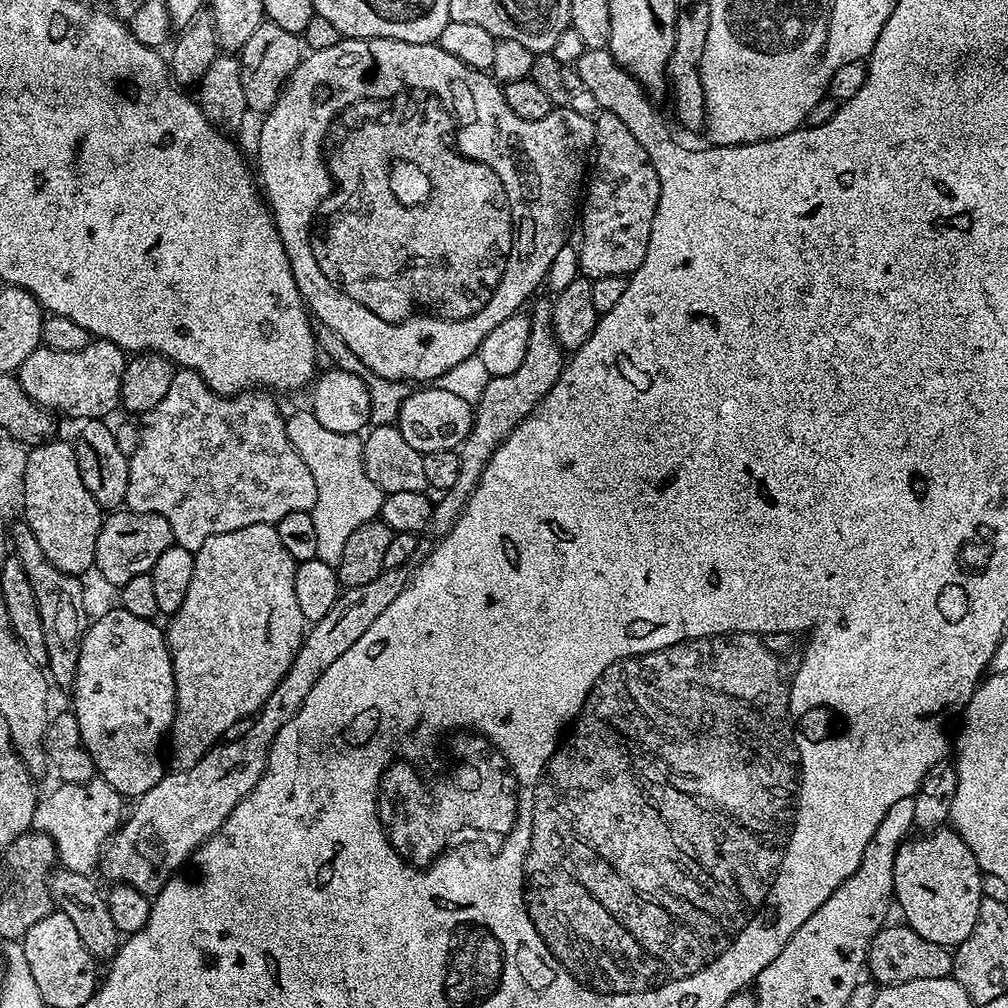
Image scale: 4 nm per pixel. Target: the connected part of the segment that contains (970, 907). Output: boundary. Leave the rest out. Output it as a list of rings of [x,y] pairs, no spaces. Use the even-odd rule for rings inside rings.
[[[951,827],[938,828],[927,834],[920,834],[917,840],[908,838],[901,844],[894,858],[892,879],[894,904],[904,911],[902,920],[905,925],[913,928],[928,942],[938,943],[952,950],[966,939],[970,930],[974,930],[974,922],[978,918],[978,906],[982,899],[980,879],[982,873],[974,854],[970,854],[970,846],[966,846],[966,842],[962,842],[962,838],[957,832],[953,832]]]

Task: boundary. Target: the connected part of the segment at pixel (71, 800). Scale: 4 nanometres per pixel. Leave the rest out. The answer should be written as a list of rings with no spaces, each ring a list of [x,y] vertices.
[[[99,776],[86,783],[62,782],[58,786],[54,792],[37,801],[31,829],[46,833],[54,841],[61,867],[74,873],[93,875],[101,865],[103,851],[112,833],[122,822],[124,798]]]

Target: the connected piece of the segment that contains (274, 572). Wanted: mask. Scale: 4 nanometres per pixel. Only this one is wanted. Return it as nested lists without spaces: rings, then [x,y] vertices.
[[[255,524],[254,526],[242,526],[242,530],[230,530],[226,534],[214,534],[202,542],[202,546],[194,553],[194,578],[190,578],[190,590],[186,590],[186,598],[182,606],[171,613],[172,620],[166,624],[166,639],[172,669],[174,670],[174,686],[176,687],[176,716],[172,720],[170,729],[170,744],[172,740],[172,764],[173,769],[189,768],[194,762],[201,760],[210,749],[221,743],[222,737],[234,722],[247,720],[255,717],[260,707],[274,694],[274,686],[282,682],[282,678],[290,670],[294,658],[298,654],[300,644],[306,635],[306,621],[302,610],[298,607],[298,597],[294,594],[294,574],[296,573],[297,561],[286,554],[286,546],[282,546],[278,538],[278,530],[274,524]]]

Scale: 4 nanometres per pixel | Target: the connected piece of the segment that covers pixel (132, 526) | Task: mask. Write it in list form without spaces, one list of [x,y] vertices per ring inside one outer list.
[[[131,510],[113,511],[111,514],[103,517],[100,529],[98,530],[95,571],[100,571],[101,578],[108,584],[113,584],[113,586],[125,584],[126,582],[130,582],[130,578],[149,575],[154,562],[158,562],[158,557],[172,543],[174,541],[172,531],[170,530],[170,522],[166,522],[166,518],[162,518],[158,514],[150,514],[149,512],[133,512]]]

